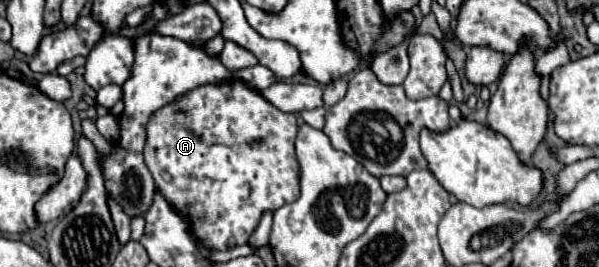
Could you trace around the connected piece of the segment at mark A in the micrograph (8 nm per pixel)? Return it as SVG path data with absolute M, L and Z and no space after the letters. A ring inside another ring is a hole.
M235 79L229 83L219 85L199 85L191 91L187 91L183 97L177 97L171 101L171 105L165 105L163 109L155 111L147 123L147 143L145 143L145 163L155 179L155 187L163 197L169 201L169 205L175 209L175 213L183 213L187 221L191 221L191 233L199 237L199 245L207 245L207 249L233 249L237 245L243 245L249 241L251 233L257 229L261 217L265 211L275 211L299 197L299 163L295 161L295 137L297 137L297 119L291 113L283 113L275 109L257 89L249 87L245 81Z

